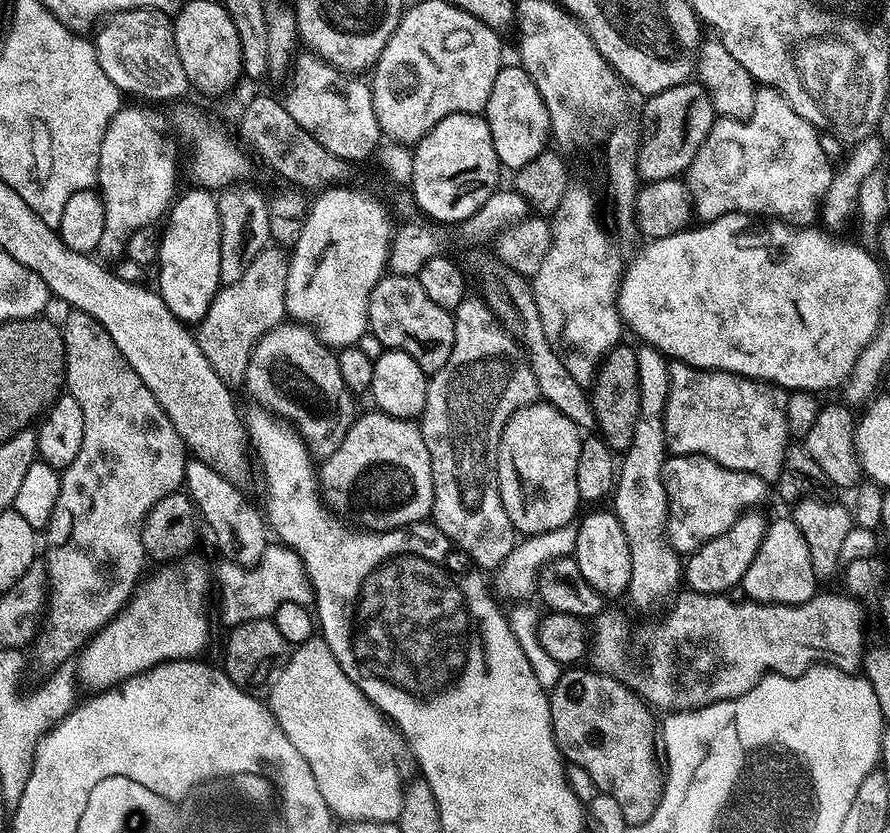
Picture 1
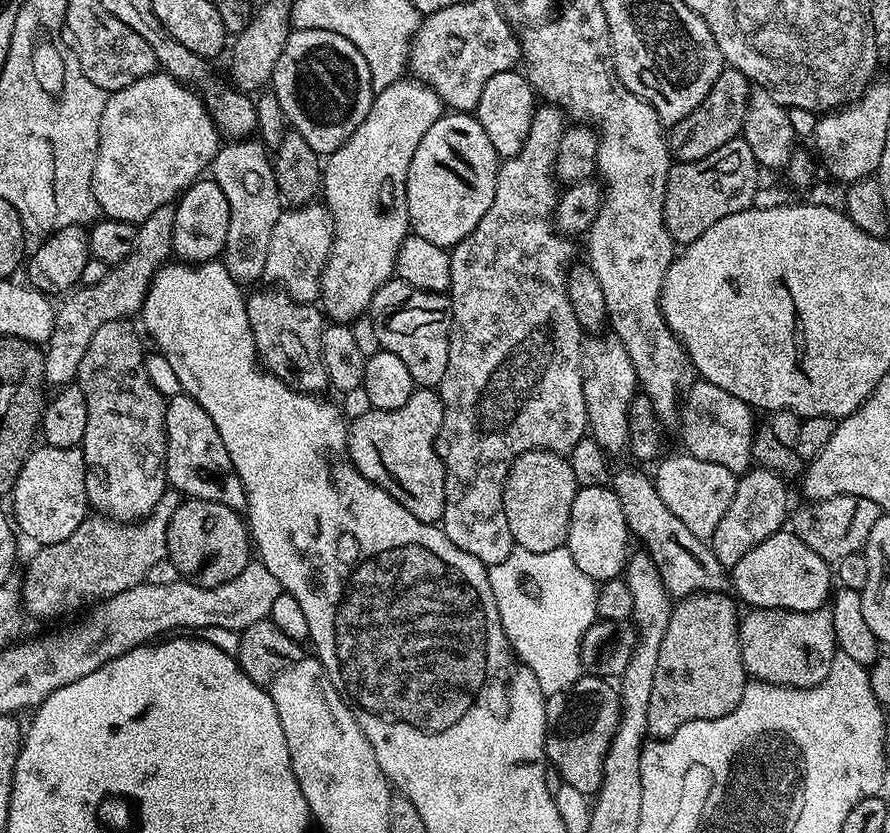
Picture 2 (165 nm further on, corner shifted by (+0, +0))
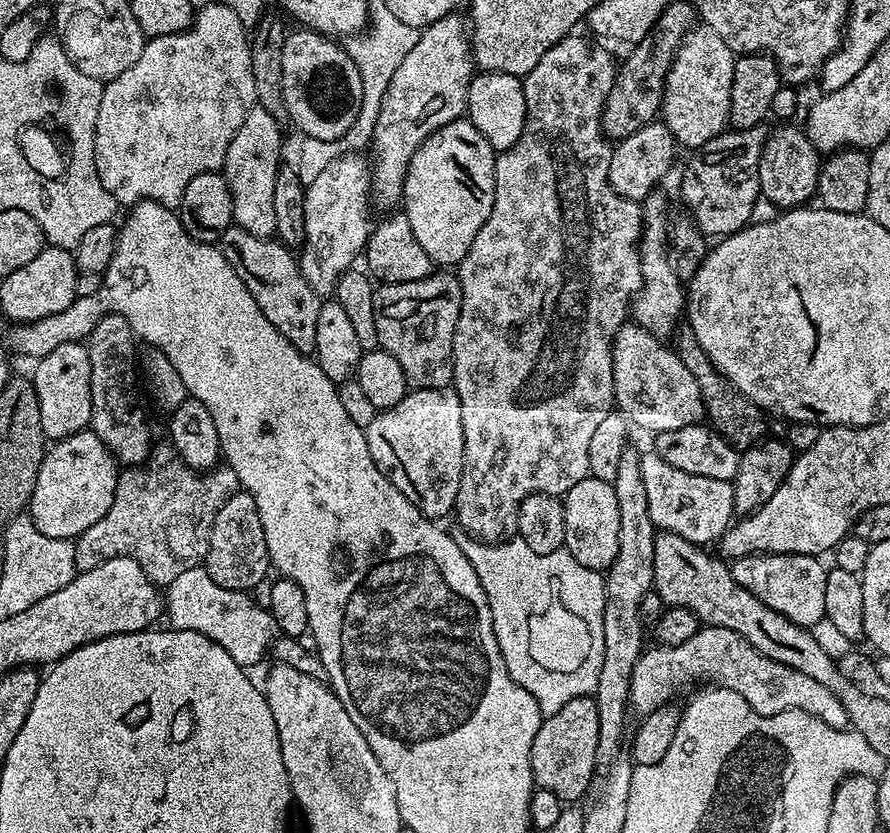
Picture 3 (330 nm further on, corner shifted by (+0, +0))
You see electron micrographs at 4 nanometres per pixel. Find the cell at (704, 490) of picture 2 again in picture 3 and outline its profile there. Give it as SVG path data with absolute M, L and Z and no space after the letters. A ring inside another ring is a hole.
M644 454L640 458L640 470L642 474L642 486L646 490L646 506L648 517L653 525L661 532L673 532L686 538L691 544L708 546L708 543L719 541L720 537L728 531L734 520L732 507L734 506L734 494L729 481L718 478L698 478L698 474L686 474L686 470L674 470L670 462L662 462L655 454Z

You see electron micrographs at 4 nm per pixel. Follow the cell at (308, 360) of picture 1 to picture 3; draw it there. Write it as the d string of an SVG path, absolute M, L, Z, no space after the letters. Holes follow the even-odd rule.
M235 226L227 228L218 241L220 253L234 266L234 274L242 278L242 286L250 290L254 302L266 314L270 326L278 330L299 352L315 353L314 329L318 326L321 297L306 282L293 249L275 238L255 236Z

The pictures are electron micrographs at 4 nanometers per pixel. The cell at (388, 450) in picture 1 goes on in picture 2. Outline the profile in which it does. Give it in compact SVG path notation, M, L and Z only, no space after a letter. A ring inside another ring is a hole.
M417 387L406 406L398 410L371 410L348 424L348 453L352 465L390 498L397 500L414 518L427 524L444 519L446 478L444 463L436 451L444 407L436 388Z

